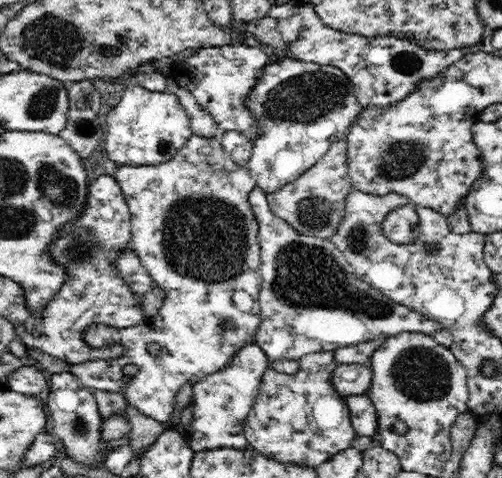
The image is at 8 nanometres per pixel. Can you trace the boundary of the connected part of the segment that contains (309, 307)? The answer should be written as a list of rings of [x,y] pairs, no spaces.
[[[256,188],[252,192],[251,202],[259,221],[261,247],[259,273],[263,278],[259,292],[262,320],[254,337],[264,352],[268,353],[270,361],[278,358],[300,359],[301,356],[320,350],[335,351],[343,345],[358,344],[370,337],[380,336],[381,333],[387,333],[387,336],[392,337],[406,330],[432,333],[443,328],[440,323],[397,304],[382,292],[370,287],[367,282],[354,274],[354,269],[344,253],[330,240],[298,233],[292,225],[278,218],[272,213],[268,198],[260,189]]]

